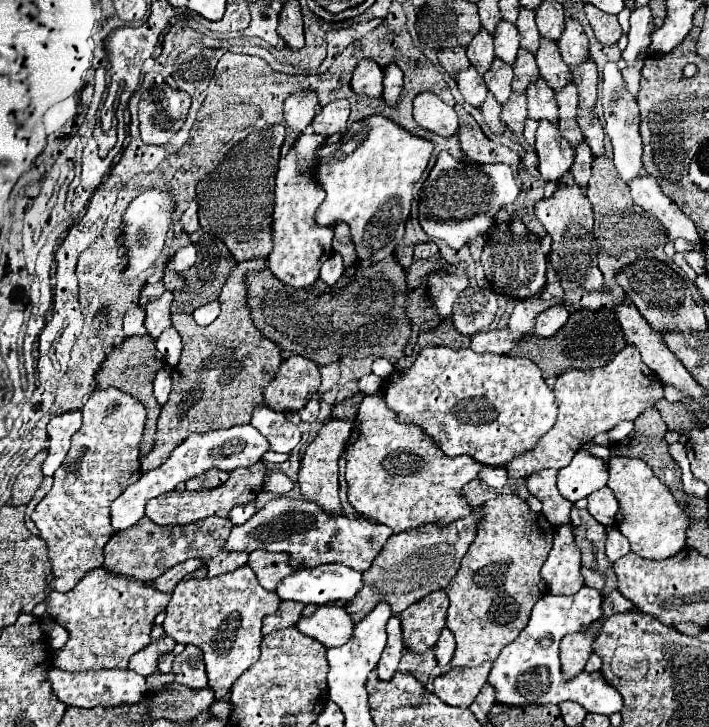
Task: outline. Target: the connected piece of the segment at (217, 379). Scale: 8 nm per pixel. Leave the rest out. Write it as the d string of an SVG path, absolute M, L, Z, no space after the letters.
M264 259L244 261L234 267L218 299L222 311L210 325L200 327L192 319L192 315L186 313L172 315L172 327L180 333L184 351L180 363L172 371L172 391L158 417L154 449L140 459L142 471L150 471L162 465L168 459L170 451L194 431L206 433L250 423L252 407L264 403L262 389L282 363L282 349L278 347L278 343L262 337L258 327L254 327L248 307L246 275L264 267Z

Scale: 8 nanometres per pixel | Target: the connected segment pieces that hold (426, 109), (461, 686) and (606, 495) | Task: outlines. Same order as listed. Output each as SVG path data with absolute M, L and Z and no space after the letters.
M428 91L414 99L414 119L422 129L440 137L452 137L458 131L456 111Z
M492 661L478 667L452 667L434 679L434 693L448 705L470 707L482 685L488 681Z
M602 487L596 493L588 495L588 513L602 525L612 525L614 517L618 513L618 501L614 499L614 493L610 487Z

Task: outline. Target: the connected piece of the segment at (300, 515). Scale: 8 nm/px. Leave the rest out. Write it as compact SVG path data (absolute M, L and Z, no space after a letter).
M282 497L266 503L266 507L254 513L254 517L244 525L234 527L226 541L226 551L286 551L290 555L292 567L340 563L354 571L366 571L390 535L392 531L388 527L370 523L370 519L348 519L344 515L332 517L318 509L314 503Z

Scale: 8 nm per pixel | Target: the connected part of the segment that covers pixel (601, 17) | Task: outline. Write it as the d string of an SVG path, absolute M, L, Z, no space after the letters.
M586 5L584 7L586 11L586 19L590 21L592 25L592 31L596 35L596 39L604 45L614 45L620 35L622 35L622 27L616 19L616 15L608 15L604 11L600 11L598 7L592 7L592 5Z

